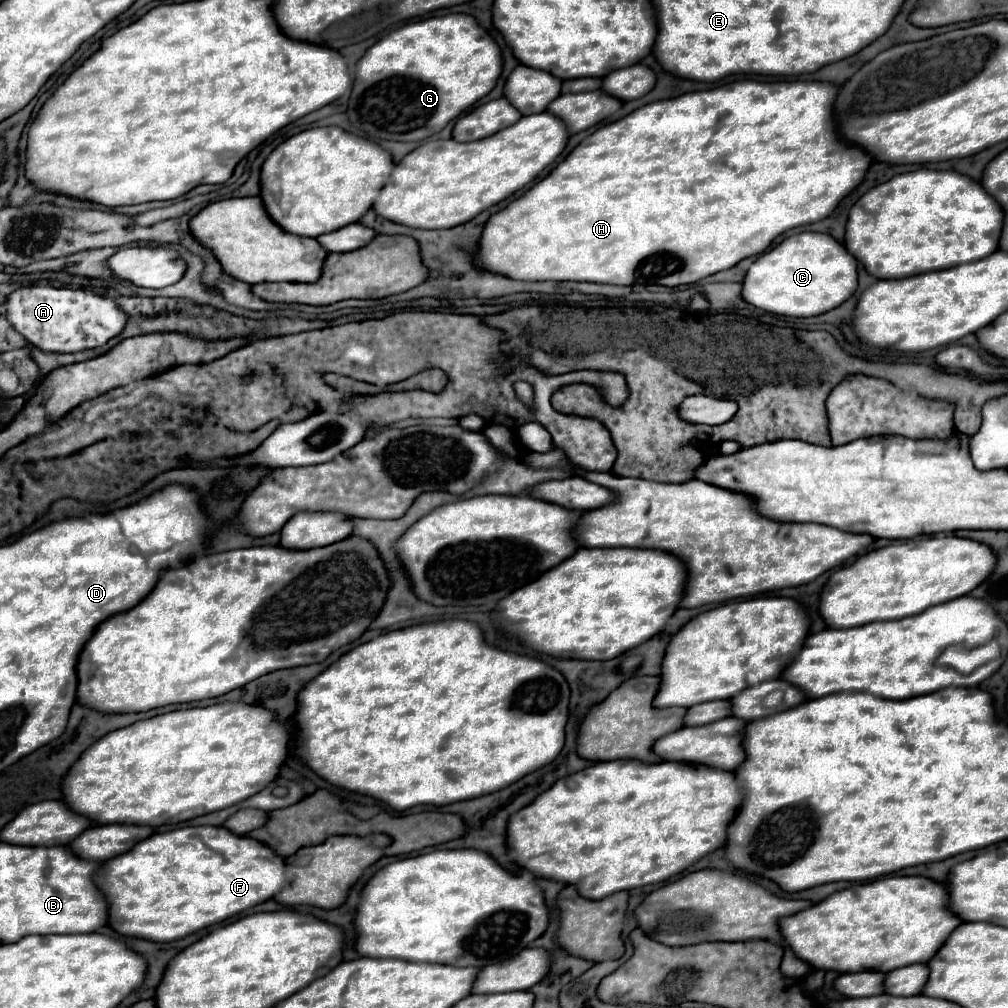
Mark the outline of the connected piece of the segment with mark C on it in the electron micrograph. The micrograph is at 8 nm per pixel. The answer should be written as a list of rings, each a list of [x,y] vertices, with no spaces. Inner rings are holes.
[[[796,233],[750,265],[742,297],[754,307],[776,315],[816,317],[842,305],[854,295],[856,287],[858,261],[840,241],[826,233]]]

